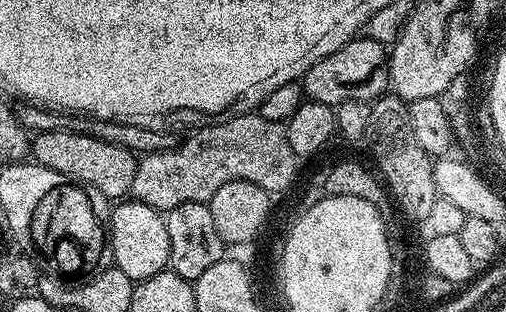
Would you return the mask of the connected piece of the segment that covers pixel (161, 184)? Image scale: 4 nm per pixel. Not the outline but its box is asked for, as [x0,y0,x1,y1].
[129,112,300,211]

